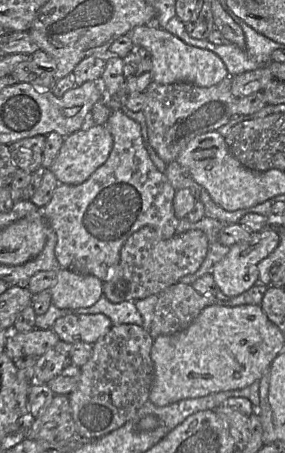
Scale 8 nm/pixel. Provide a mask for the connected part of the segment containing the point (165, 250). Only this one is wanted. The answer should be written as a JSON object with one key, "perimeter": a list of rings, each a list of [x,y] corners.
{"perimeter":[[[151,226],[134,232],[120,250],[120,260],[113,277],[103,282],[103,294],[112,303],[136,301],[177,284],[186,275],[195,273],[208,252],[208,238],[201,230],[189,230],[169,239],[161,238]]]}

